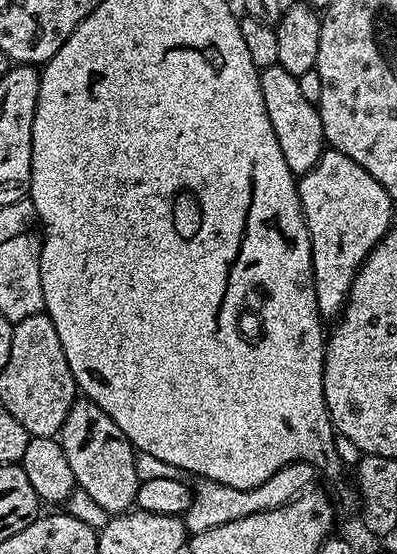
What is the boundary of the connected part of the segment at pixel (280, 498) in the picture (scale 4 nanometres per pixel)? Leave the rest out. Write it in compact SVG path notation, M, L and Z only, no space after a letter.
M297 460L295 464L284 466L268 478L268 482L260 482L260 486L248 490L236 490L232 486L224 486L220 482L199 479L192 488L190 508L184 513L187 533L190 536L204 534L204 530L212 530L212 526L224 526L224 522L236 522L236 518L248 518L248 514L256 514L264 510L272 510L284 506L289 500L301 496L311 487L316 471L309 460Z

